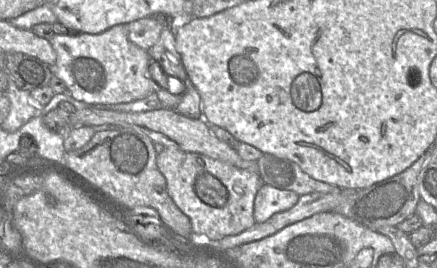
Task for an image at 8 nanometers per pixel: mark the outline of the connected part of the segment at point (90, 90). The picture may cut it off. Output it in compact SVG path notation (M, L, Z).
M127 24L115 25L100 34L54 34L49 40L56 51L53 75L63 80L68 93L89 105L127 103L155 93L149 72L149 52L129 40Z

